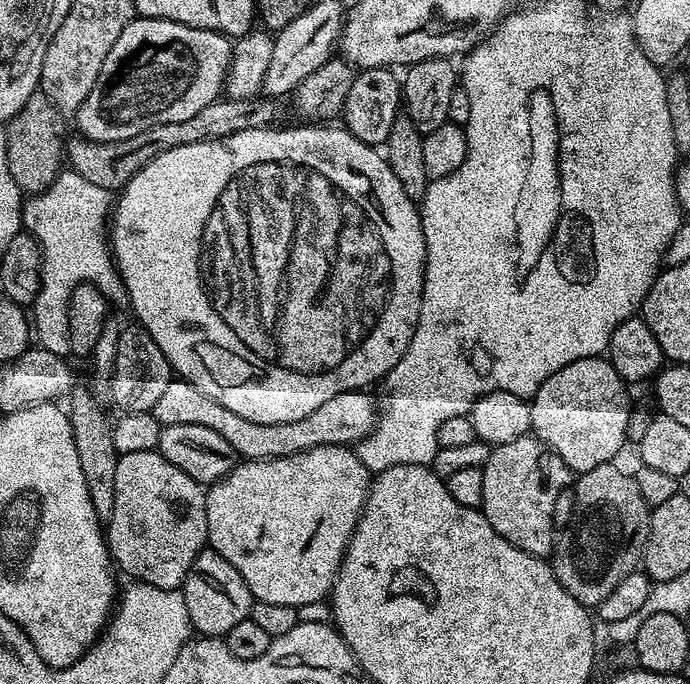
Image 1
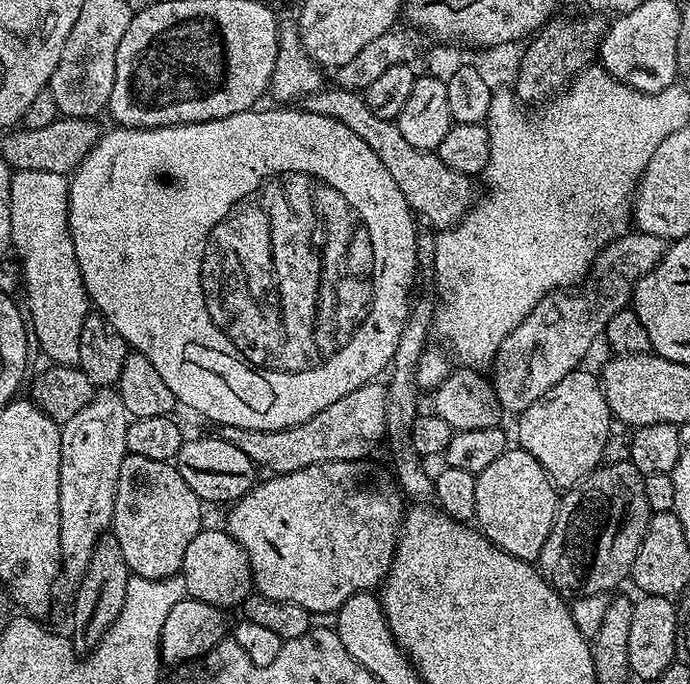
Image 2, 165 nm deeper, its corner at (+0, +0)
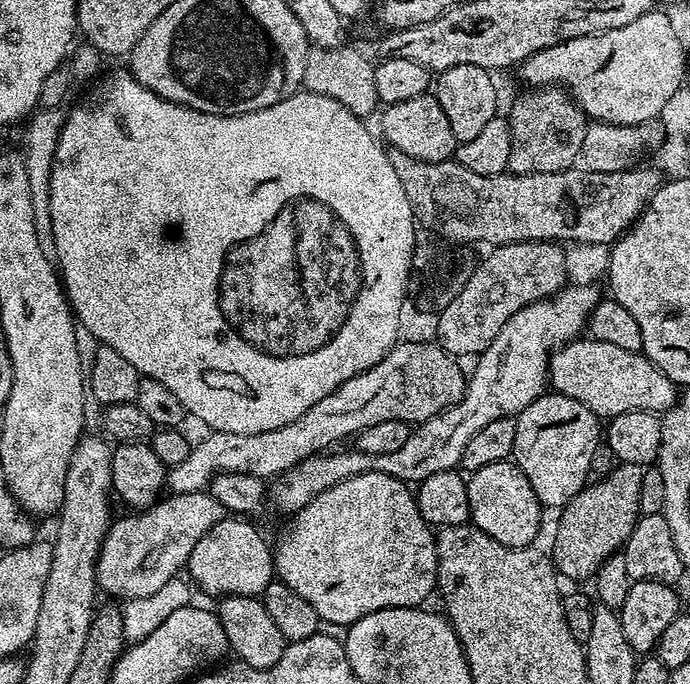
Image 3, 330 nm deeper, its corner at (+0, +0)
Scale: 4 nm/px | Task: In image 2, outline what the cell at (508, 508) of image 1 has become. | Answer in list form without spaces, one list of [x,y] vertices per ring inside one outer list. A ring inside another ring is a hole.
[[[509,447],[486,470],[476,473],[474,491],[478,498],[475,523],[484,537],[514,558],[539,561],[542,546],[546,546],[556,521],[558,489],[546,470],[542,470],[538,458],[525,448]]]

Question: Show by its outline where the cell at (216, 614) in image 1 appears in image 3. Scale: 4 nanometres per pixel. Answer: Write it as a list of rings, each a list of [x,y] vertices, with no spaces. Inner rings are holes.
[[[225,518],[218,522],[202,538],[190,554],[186,565],[187,575],[197,589],[208,596],[223,598],[225,596],[263,597],[266,586],[274,579],[274,548],[264,541],[264,536],[251,524],[248,518]]]

